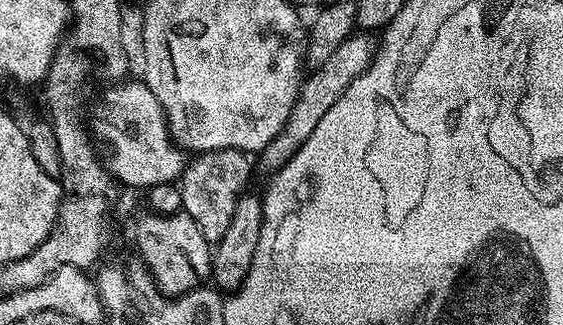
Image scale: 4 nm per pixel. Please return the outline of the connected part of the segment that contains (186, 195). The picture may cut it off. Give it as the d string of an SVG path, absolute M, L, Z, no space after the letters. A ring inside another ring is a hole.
M207 150L195 153L187 161L180 179L182 210L196 220L196 228L200 228L206 242L217 244L228 232L242 188L250 176L250 158L249 153L241 150Z

